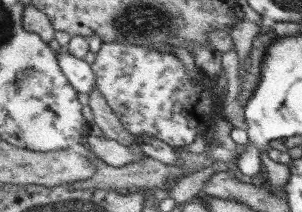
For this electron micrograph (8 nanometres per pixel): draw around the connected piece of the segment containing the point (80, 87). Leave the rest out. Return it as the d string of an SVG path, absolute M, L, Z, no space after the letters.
M61 47L57 60L62 73L68 78L72 87L78 93L90 95L90 90L96 88L95 73L84 58L72 55L66 47Z

